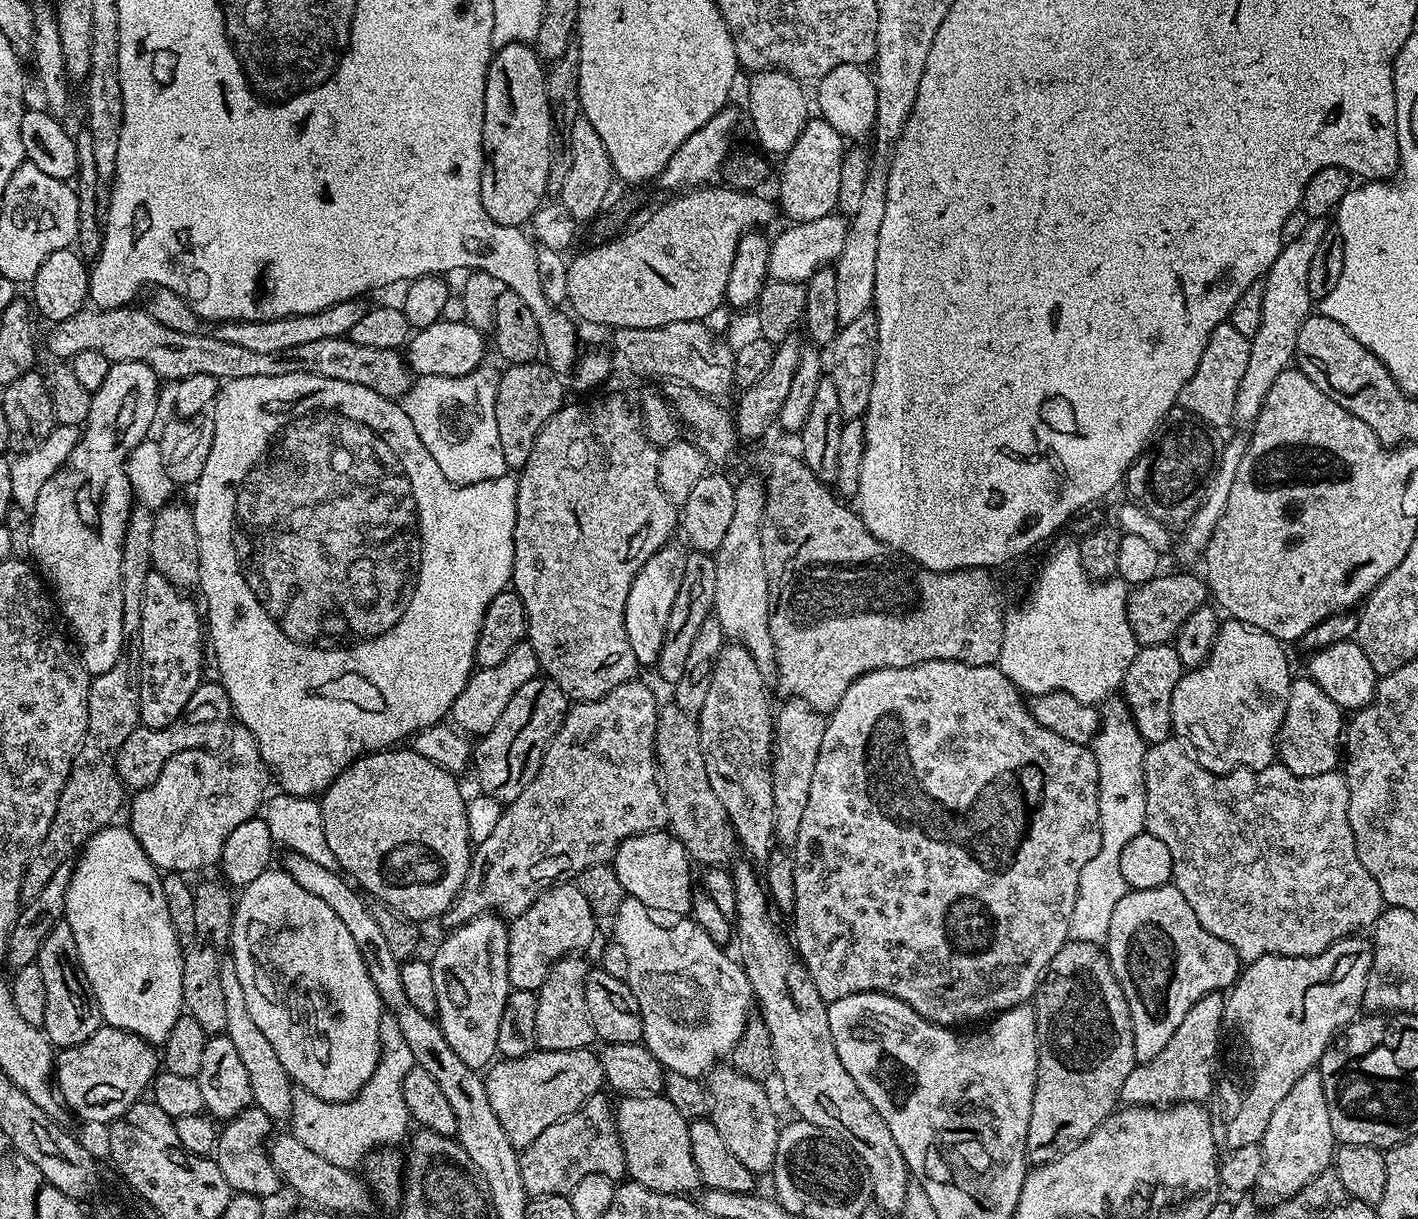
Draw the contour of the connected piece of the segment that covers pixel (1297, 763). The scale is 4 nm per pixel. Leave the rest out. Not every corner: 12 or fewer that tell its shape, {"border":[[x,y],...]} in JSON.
{"border":[[1311,678],[1293,679],[1276,754],[1299,776],[1342,760],[1346,716]]}

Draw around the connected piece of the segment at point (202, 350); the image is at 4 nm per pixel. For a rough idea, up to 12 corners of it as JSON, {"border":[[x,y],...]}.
{"border":[[85,306],[55,321],[60,362],[98,350],[164,382],[318,374],[399,401],[397,350],[321,338],[262,354],[182,334],[143,307]]}

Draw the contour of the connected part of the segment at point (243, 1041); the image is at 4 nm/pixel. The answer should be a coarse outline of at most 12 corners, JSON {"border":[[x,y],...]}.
{"border":[[231,958],[221,959],[226,1034],[250,1074],[253,1105],[292,1114],[294,1085],[246,1006]]}

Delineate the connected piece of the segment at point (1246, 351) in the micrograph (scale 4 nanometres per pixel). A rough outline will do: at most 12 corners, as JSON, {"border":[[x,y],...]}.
{"border":[[1230,322],[1210,334],[1179,407],[1223,430],[1251,339]]}

